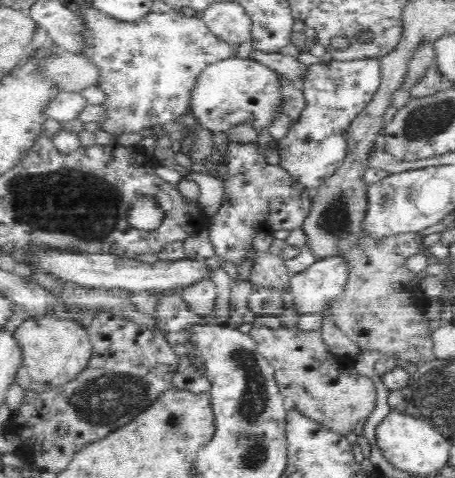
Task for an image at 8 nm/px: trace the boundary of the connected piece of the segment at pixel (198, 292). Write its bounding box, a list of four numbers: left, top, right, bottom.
[181,281,218,319]

